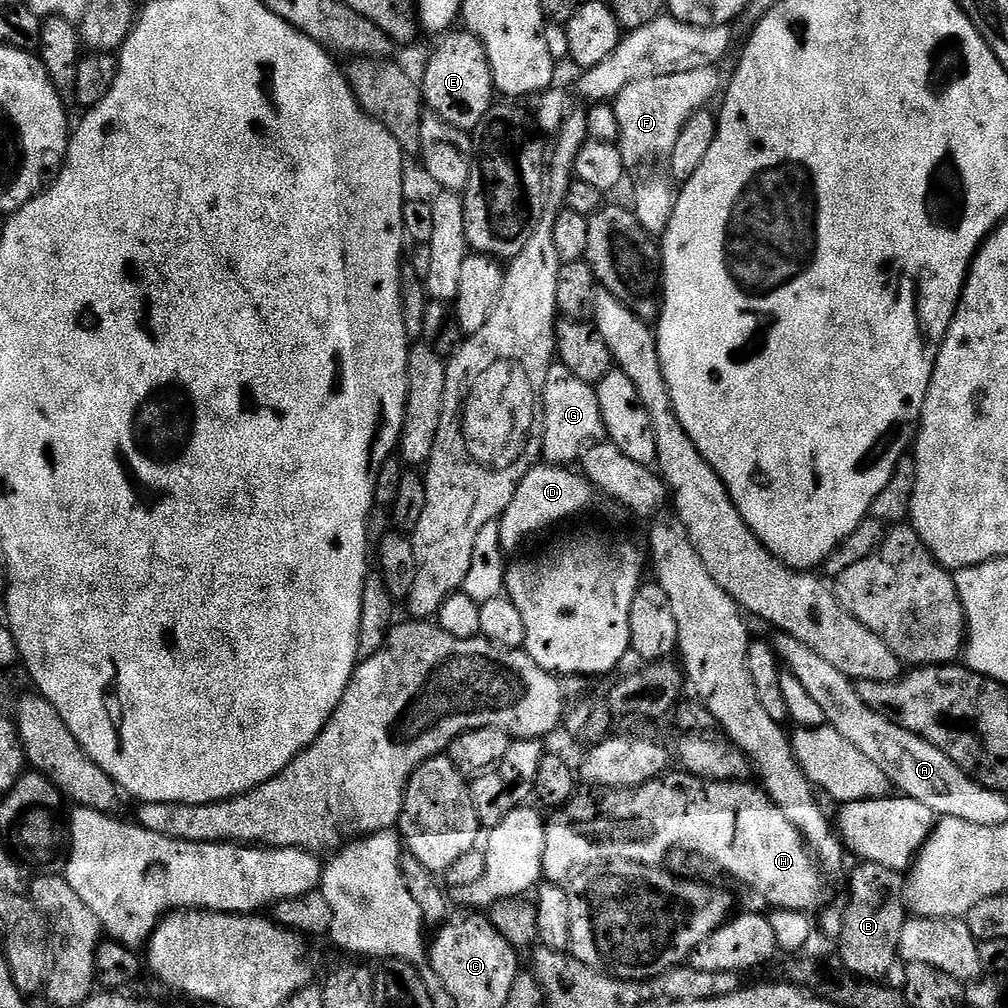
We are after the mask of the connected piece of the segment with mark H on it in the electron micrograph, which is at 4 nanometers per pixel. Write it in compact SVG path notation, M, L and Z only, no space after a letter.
M691 774L679 775L669 775L667 779L652 780L649 784L643 784L637 788L602 788L593 791L591 793L593 796L577 794L563 808L555 809L551 813L552 820L550 816L546 824L548 837L546 838L546 850L544 851L543 879L549 884L564 886L571 881L576 873L584 872L587 868L597 868L600 864L644 864L647 868L654 868L663 865L663 860L671 852L693 852L694 855L701 856L704 860L709 860L714 867L721 868L726 875L733 876L738 883L745 884L748 888L753 888L766 903L772 904L770 906L773 909L812 914L825 907L823 876L825 873L822 871L821 865L818 863L816 857L813 856L811 848L804 841L804 835L796 829L794 822L790 822L790 818L786 818L786 814L782 814L780 807L768 797L763 787L756 785L755 788L754 785L748 784L749 782L741 782L738 780L704 780L700 776L693 776Z

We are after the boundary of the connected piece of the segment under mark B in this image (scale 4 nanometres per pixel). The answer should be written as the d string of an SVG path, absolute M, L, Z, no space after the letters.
M867 862L855 866L857 868L848 880L849 900L844 908L842 934L838 937L839 963L853 976L861 976L863 980L880 980L898 964L898 938L902 938L902 926L906 919L906 880L901 873L886 866Z

